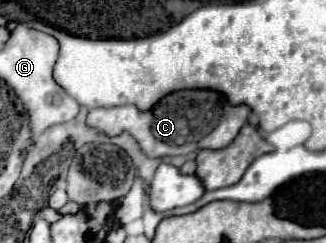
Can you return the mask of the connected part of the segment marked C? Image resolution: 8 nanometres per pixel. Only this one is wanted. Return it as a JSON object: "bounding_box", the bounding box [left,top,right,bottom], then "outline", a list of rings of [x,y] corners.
{"bounding_box":[88,89,250,159],"outline":[[[196,89],[196,91],[176,91],[164,97],[152,111],[144,113],[134,105],[112,107],[112,109],[92,109],[88,113],[88,125],[104,131],[106,135],[118,135],[128,131],[140,145],[142,153],[152,159],[188,155],[200,149],[224,149],[228,147],[240,129],[246,125],[250,109],[246,105],[230,105],[224,95],[216,91]]]}

